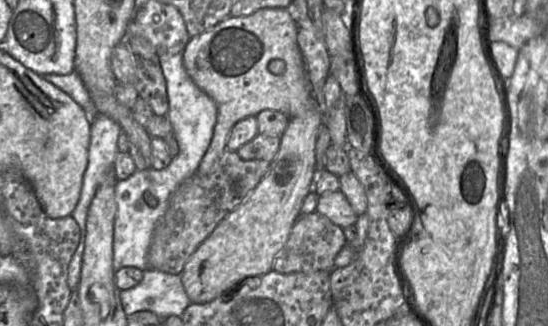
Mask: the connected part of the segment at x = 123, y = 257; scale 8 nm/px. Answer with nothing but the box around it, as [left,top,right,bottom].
[112,53,217,271]

